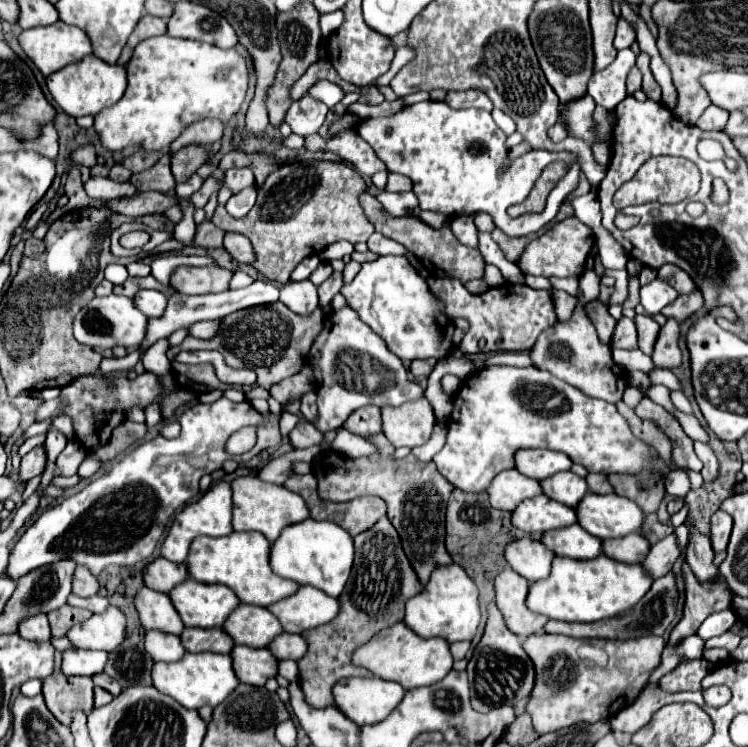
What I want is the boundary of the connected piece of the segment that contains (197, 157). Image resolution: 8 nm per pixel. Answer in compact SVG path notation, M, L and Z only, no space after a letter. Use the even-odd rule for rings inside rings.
M190 144L180 148L178 152L172 152L170 166L172 166L174 178L184 182L208 160L208 156L210 156L210 146L198 146L198 144Z

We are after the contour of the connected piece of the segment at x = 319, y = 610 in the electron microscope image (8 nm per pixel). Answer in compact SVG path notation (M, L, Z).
M300 586L288 600L270 604L268 610L280 620L284 632L302 634L302 630L326 624L338 614L338 600L312 586Z

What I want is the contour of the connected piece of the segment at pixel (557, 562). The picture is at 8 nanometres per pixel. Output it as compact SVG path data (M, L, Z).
M556 556L552 560L550 576L530 584L526 604L532 612L548 616L552 620L596 622L596 620L602 620L602 618L612 618L612 616L624 614L648 592L650 586L652 586L652 580L644 574L640 564L620 564L620 562L616 562L608 556L596 556L596 560L564 560L562 556Z

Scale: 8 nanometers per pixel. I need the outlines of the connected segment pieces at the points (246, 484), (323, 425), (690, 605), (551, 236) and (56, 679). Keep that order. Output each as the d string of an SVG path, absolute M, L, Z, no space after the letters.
M240 476L232 480L232 528L234 530L256 530L274 542L282 528L302 522L308 518L306 502L294 492L278 484L262 482L256 476Z
M350 306L334 310L324 322L324 328L314 340L316 348L314 344L310 348L314 380L318 382L320 420L316 422L316 428L320 432L340 428L346 422L348 414L360 406L400 406L406 400L424 396L424 390L408 378L402 360L386 348L384 340L376 332L372 332Z
M682 564L686 602L684 616L674 626L670 634L670 644L680 642L688 634L696 634L700 624L718 610L728 610L732 606L732 590L722 580L696 580L688 564Z
M566 218L564 222L552 226L550 232L534 238L522 258L518 260L518 266L524 274L534 274L534 276L580 276L584 270L584 262L592 250L595 238L592 238L592 230L584 224L580 224L576 218Z
M54 668L52 676L42 680L42 694L48 710L66 726L72 722L74 710L90 714L94 708L92 680L84 676L64 676L60 668Z

